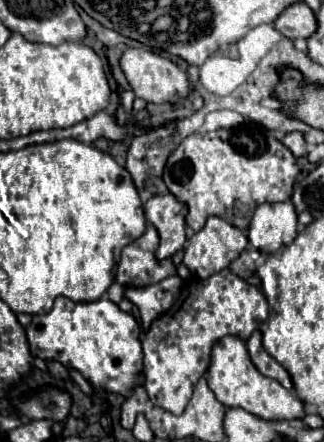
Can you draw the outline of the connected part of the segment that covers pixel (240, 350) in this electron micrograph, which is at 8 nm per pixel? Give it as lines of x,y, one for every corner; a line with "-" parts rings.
225,335
219,339
213,349
211,349
211,361
207,367
207,383
215,397
225,405
225,407
241,407
261,419
267,421
277,421
277,419
301,419
305,415
303,403
291,395
281,383
275,379
269,379
261,375
255,365
249,359
247,345
243,339
235,335

